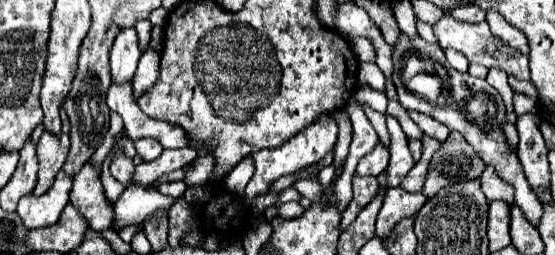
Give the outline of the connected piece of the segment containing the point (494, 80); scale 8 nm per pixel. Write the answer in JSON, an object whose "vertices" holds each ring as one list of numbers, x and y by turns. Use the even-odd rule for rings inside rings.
{"vertices":[[490,68,486,80,488,80,490,86,494,86,500,92,500,96,504,98,506,110,510,112,512,110,512,96,514,96,514,92,512,92,512,88,508,84,508,74,506,72,500,72,500,68]]}

